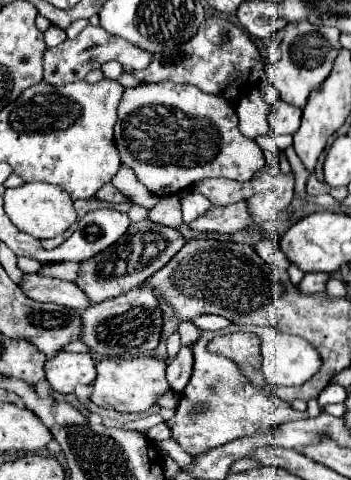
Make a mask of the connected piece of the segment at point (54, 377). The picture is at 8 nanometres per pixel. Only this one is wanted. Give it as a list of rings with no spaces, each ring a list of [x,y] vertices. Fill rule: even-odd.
[[[59,352],[45,362],[45,376],[53,390],[59,394],[71,394],[77,384],[91,384],[97,376],[91,354]]]

